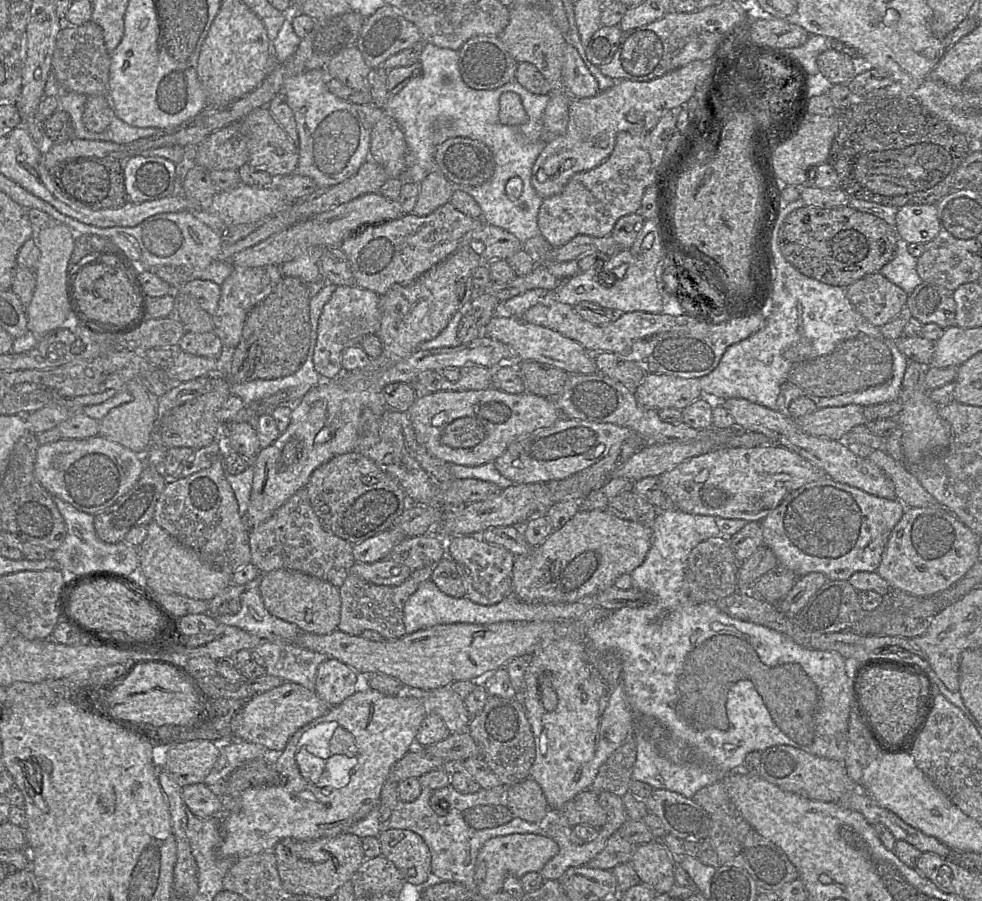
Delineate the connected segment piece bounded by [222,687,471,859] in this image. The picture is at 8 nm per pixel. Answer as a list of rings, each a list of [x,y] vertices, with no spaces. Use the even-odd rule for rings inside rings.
[[[450,687],[430,691],[405,690],[397,696],[387,696],[371,688],[356,691],[323,716],[301,727],[289,738],[284,749],[274,755],[274,768],[281,778],[280,784],[244,790],[239,796],[239,810],[223,815],[223,854],[238,859],[272,851],[285,838],[311,841],[347,832],[350,826],[377,807],[391,767],[416,747],[418,729],[430,713],[439,715],[450,733],[468,732],[471,716],[464,699]]]

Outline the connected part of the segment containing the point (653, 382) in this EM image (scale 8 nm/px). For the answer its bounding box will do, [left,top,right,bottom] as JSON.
[635,373,705,411]

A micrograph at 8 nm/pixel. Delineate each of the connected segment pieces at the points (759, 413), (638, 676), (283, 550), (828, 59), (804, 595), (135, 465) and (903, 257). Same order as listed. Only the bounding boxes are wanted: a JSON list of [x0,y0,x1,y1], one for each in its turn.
[[713,398,896,499],[404,510,857,799],[249,489,356,587],[817,49,860,83],[775,572,828,618],[34,435,146,516],[879,237,923,295]]

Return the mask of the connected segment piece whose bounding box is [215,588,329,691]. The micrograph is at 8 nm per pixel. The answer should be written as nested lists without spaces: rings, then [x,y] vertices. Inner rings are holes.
[[[259,588],[249,590],[240,595],[241,609],[237,614],[226,614],[215,618],[218,624],[237,627],[250,634],[254,634],[268,642],[259,645],[255,650],[264,658],[266,673],[283,679],[285,682],[293,682],[300,684],[308,690],[315,691],[315,683],[317,670],[319,665],[329,657],[325,654],[303,649],[293,645],[294,638],[301,631],[299,627],[293,623],[279,619],[266,609]],[[249,607],[253,607],[261,620],[256,620],[249,612]]]

